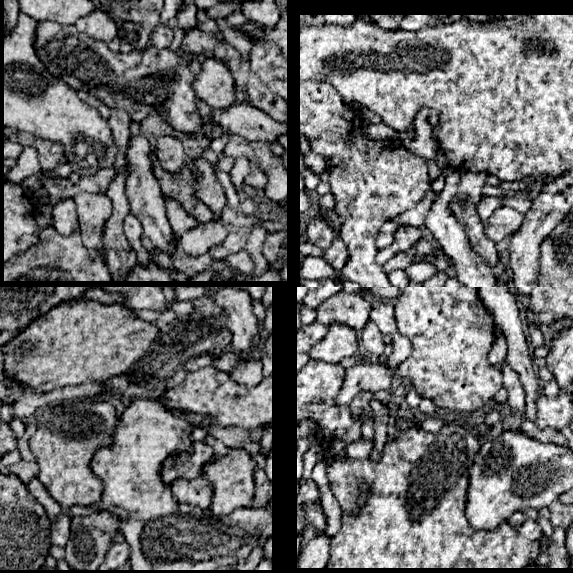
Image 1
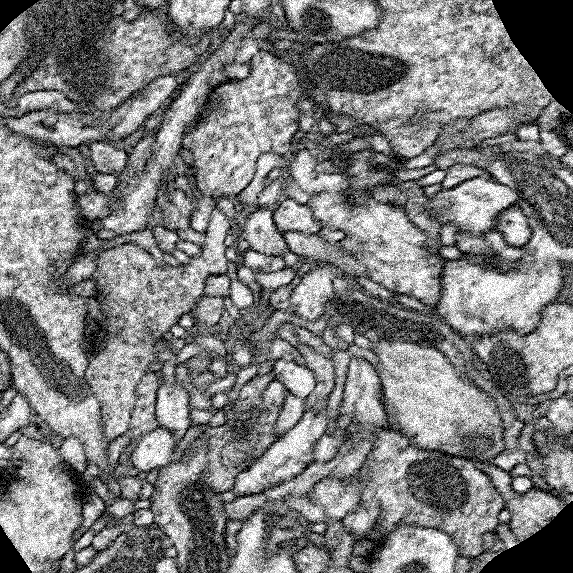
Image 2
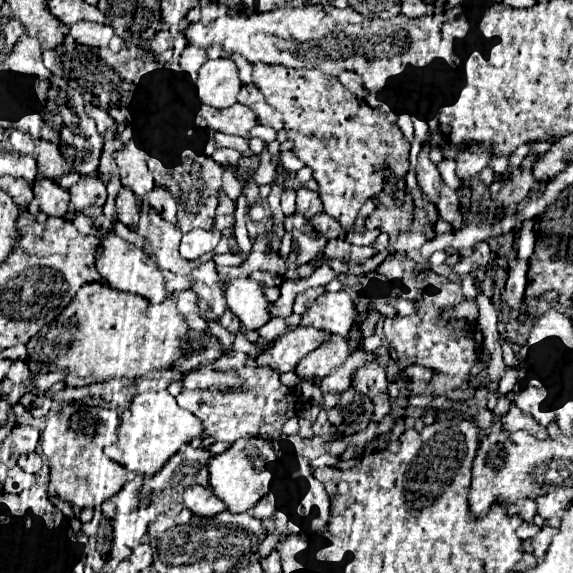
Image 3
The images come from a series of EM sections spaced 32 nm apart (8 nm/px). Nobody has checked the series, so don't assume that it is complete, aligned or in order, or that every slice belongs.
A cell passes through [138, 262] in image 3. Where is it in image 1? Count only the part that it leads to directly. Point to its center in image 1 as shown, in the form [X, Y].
[142, 291]

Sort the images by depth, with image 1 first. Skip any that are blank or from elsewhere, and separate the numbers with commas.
1, 2, 3

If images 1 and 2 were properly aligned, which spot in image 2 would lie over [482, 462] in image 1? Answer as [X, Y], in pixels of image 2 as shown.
[329, 36]

